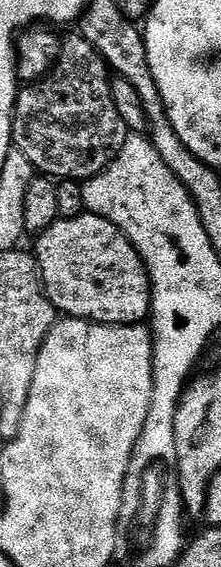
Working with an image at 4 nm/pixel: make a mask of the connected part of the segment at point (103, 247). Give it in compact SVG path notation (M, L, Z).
M86 213L74 219L58 219L55 225L51 225L51 229L36 236L35 243L37 243L37 248L35 248L37 268L41 271L41 283L45 286L45 296L53 302L53 306L62 316L71 319L87 319L91 323L104 323L106 327L129 327L133 323L144 324L150 318L153 305L153 287L149 284L149 274L145 268L145 262L141 260L129 238L111 221L92 213Z

